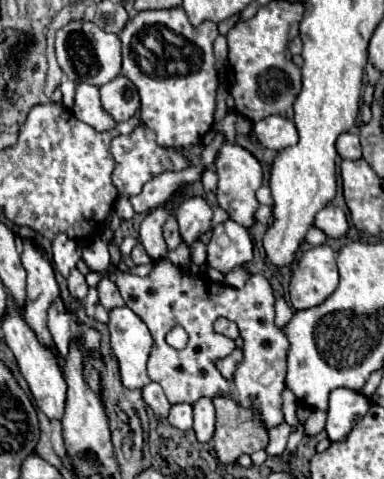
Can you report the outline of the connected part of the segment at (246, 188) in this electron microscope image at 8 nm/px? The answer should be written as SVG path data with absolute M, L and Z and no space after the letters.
M224 142L218 158L216 158L216 174L218 174L218 188L216 188L216 200L218 206L238 224L242 224L244 228L252 228L256 218L256 210L260 206L260 202L256 200L256 190L262 186L262 166L260 162L242 146L238 144L228 144Z

